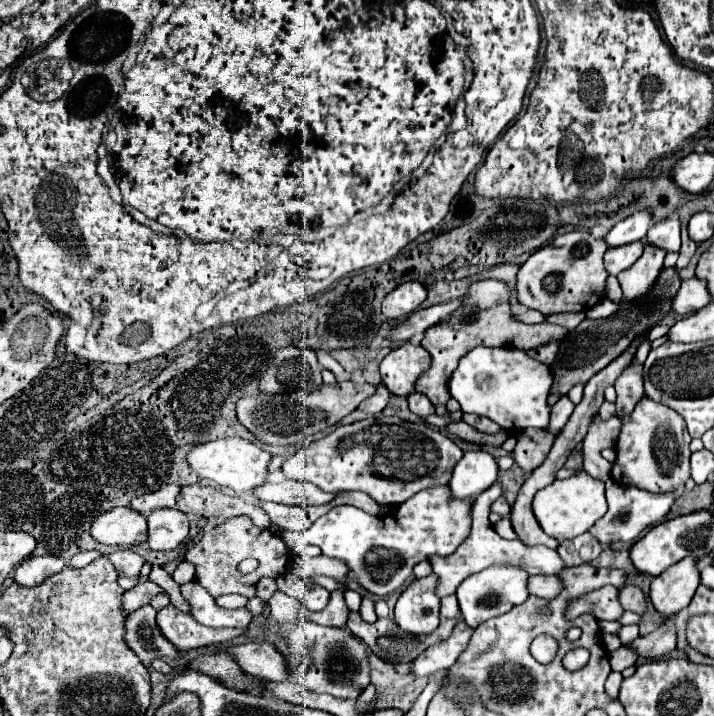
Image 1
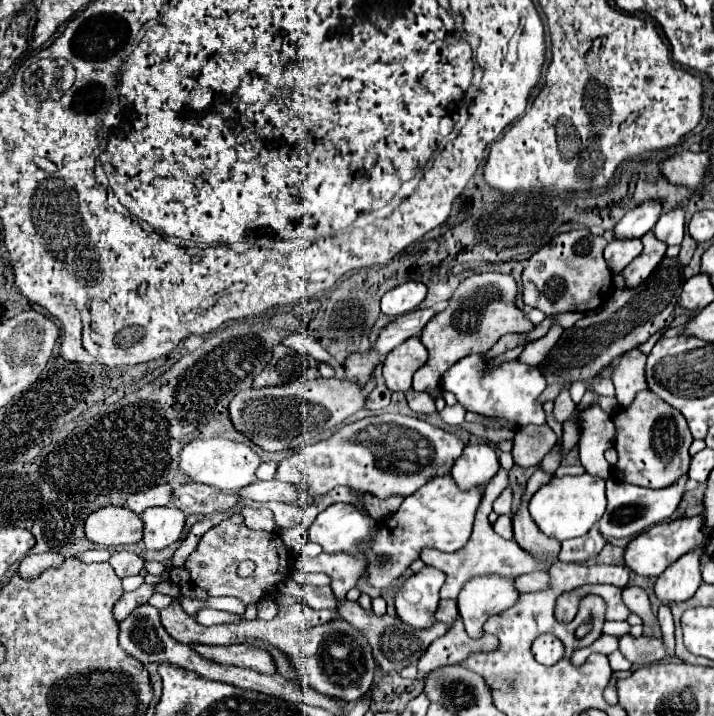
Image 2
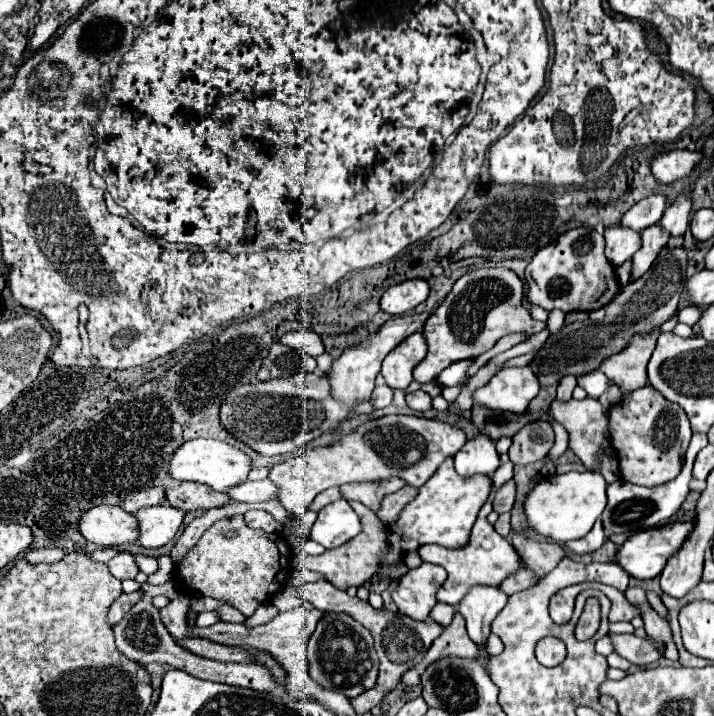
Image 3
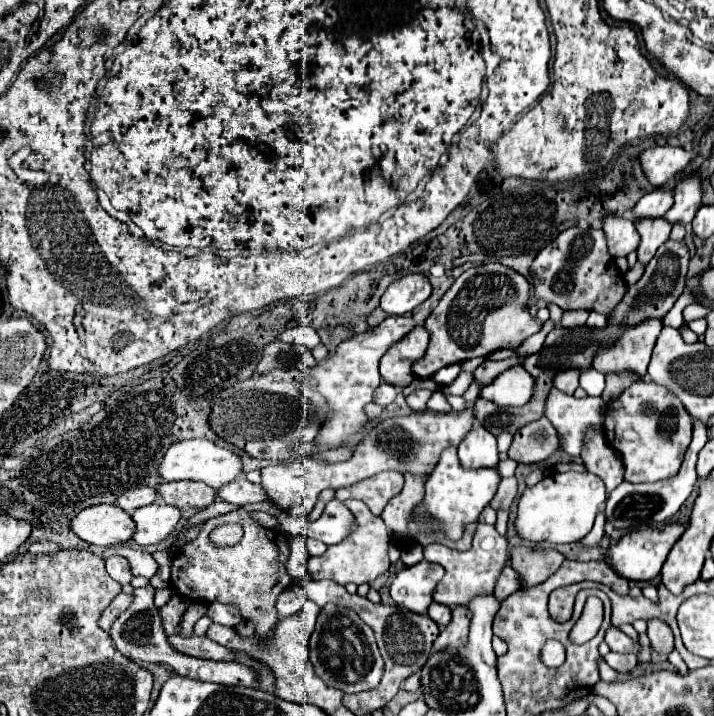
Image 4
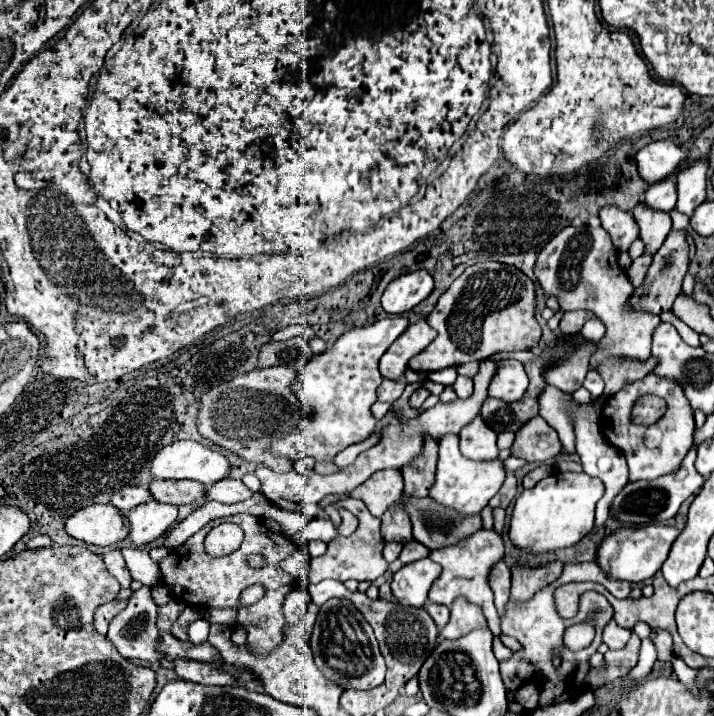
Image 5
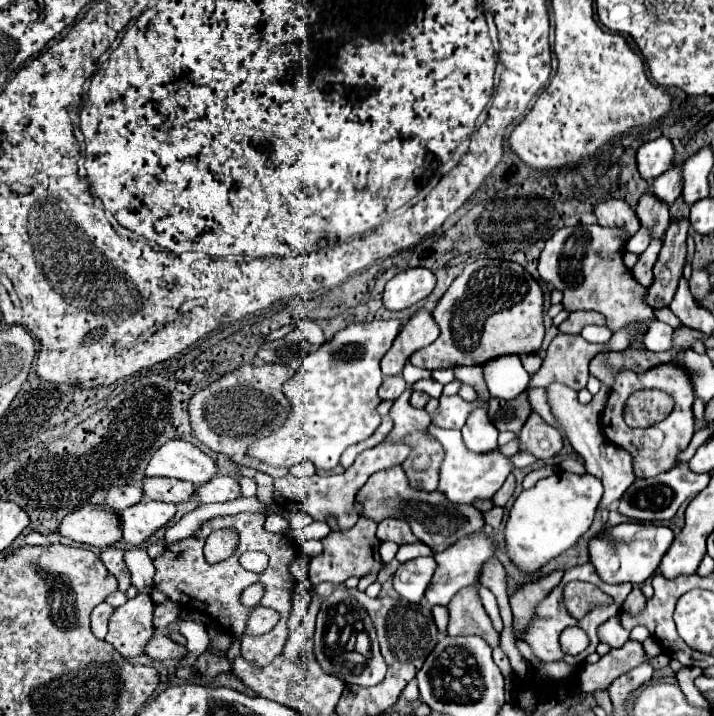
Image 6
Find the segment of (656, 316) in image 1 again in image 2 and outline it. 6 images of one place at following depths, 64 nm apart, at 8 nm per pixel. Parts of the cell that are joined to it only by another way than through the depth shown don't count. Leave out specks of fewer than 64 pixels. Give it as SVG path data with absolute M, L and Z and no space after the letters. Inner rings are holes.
M664 256L656 272L652 272L652 276L646 278L640 286L630 290L614 290L614 296L608 298L600 314L584 316L572 328L566 328L556 346L548 352L546 360L538 366L546 378L546 390L540 394L538 404L554 400L566 382L588 380L600 374L600 370L612 364L618 356L636 348L660 328L668 326L674 320L674 310L682 292L682 284L684 276L680 260Z

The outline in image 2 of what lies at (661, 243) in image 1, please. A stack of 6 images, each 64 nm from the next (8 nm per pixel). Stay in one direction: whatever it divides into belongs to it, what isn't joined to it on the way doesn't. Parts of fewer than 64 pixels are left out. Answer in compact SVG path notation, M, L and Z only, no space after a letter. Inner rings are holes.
M674 208L660 216L654 234L666 244L680 244L684 236L684 208Z

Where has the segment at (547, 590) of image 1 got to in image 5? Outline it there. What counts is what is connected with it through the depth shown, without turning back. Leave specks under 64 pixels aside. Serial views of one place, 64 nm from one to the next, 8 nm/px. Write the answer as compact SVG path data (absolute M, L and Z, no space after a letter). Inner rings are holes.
M502 560L492 566L490 576L488 576L488 584L496 596L498 612L504 610L508 604L508 594L510 594L510 568Z

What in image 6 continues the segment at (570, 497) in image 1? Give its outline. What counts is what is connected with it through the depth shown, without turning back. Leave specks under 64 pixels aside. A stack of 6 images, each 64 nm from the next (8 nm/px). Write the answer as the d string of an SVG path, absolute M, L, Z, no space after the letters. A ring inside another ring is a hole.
M562 472L540 480L534 488L524 490L514 506L504 528L508 560L524 574L536 574L550 560L576 544L576 540L590 528L596 506L602 498L602 482L590 474Z

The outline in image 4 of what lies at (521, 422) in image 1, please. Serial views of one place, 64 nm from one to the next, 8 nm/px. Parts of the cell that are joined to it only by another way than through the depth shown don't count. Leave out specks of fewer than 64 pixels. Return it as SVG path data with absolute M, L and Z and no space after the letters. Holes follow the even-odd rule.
M516 364L504 370L492 384L482 388L482 398L492 400L500 406L524 406L534 392L534 380L524 370L524 366ZM448 366L448 368L442 368L440 372L436 372L432 376L432 380L438 384L438 386L448 386L454 382L454 378L460 374L460 366Z

